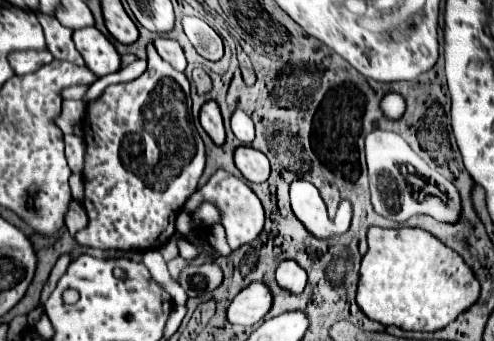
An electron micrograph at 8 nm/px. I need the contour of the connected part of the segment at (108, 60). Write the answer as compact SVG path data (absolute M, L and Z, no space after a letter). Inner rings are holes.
M85 27L73 31L73 43L81 57L85 59L85 65L97 73L97 75L107 75L117 71L121 67L121 57L111 45L111 41L97 31L95 27Z

